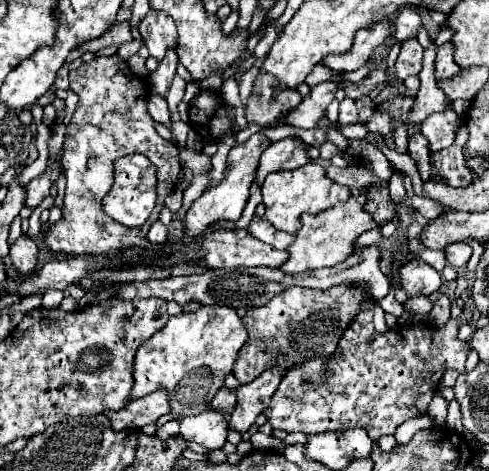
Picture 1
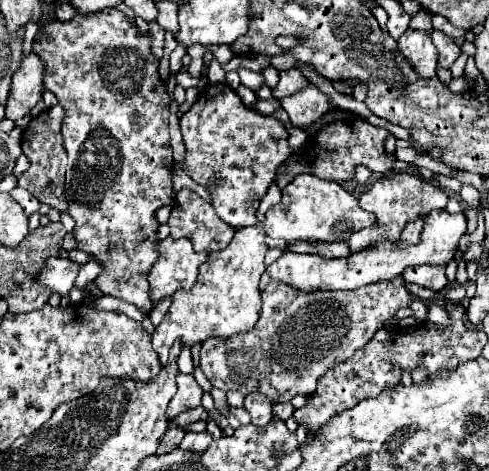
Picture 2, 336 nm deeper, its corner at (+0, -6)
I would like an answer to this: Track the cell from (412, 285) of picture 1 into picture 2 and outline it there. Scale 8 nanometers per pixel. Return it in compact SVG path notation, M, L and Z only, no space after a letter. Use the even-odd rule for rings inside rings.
M420 265L420 267L408 267L408 271L404 271L402 279L408 281L408 283L422 285L422 287L432 289L432 291L440 291L440 289L444 289L446 283L448 283L444 269L446 269L446 267L442 267L442 265Z

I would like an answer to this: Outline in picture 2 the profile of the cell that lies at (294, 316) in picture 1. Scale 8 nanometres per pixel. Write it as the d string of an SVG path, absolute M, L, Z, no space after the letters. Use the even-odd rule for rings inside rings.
M396 277L388 283L372 283L368 287L360 287L360 291L300 291L296 287L288 287L286 283L270 281L262 291L262 313L258 323L248 331L240 333L226 343L226 351L220 351L220 337L208 337L200 349L200 369L212 383L222 391L240 391L242 395L262 393L272 403L290 401L294 395L312 395L316 389L316 381L338 363L350 359L356 349L364 347L374 333L384 325L386 319L394 317L394 313L412 303L412 295L404 289L402 277Z

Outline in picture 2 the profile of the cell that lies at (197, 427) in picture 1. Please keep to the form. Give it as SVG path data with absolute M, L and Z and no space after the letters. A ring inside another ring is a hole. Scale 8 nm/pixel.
M188 431L180 443L180 449L188 449L188 451L196 451L196 453L202 453L208 449L208 445L212 443L212 437L208 431L204 433L192 433Z

